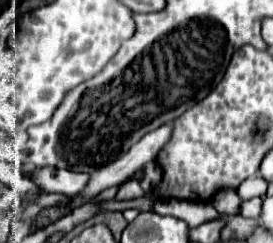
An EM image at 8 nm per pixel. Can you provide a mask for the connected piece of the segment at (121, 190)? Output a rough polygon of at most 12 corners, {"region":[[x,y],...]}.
{"region":[[134,177],[126,179],[116,193],[118,201],[142,197],[144,191]]}

